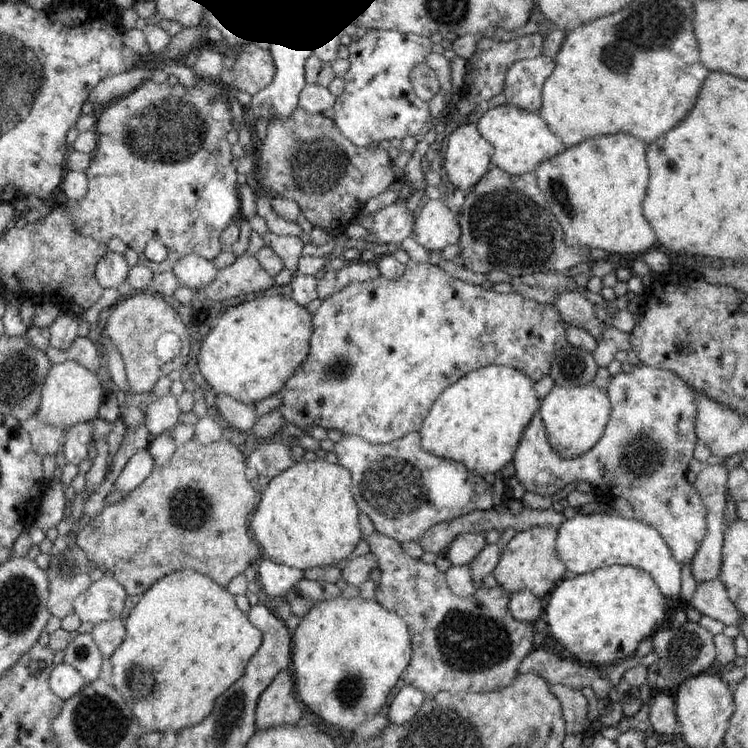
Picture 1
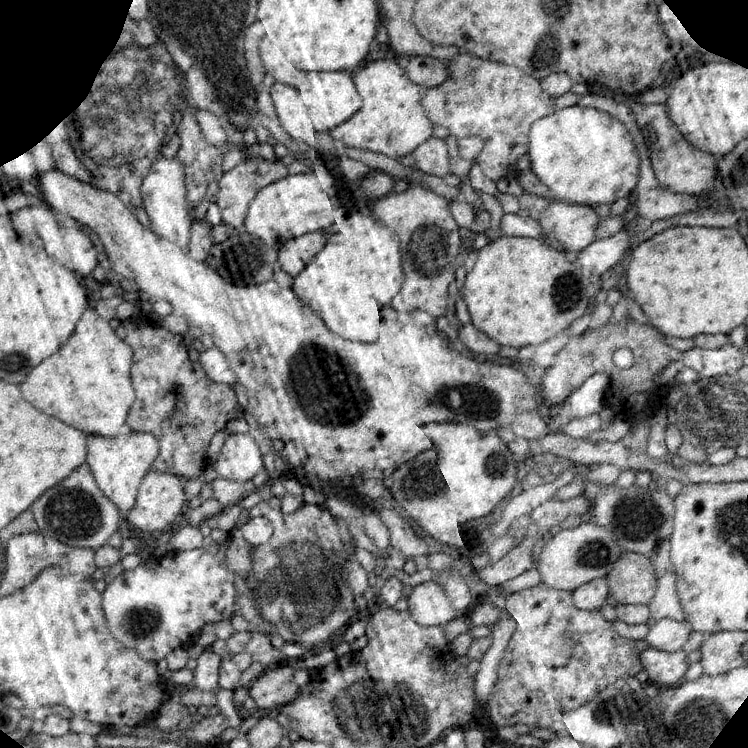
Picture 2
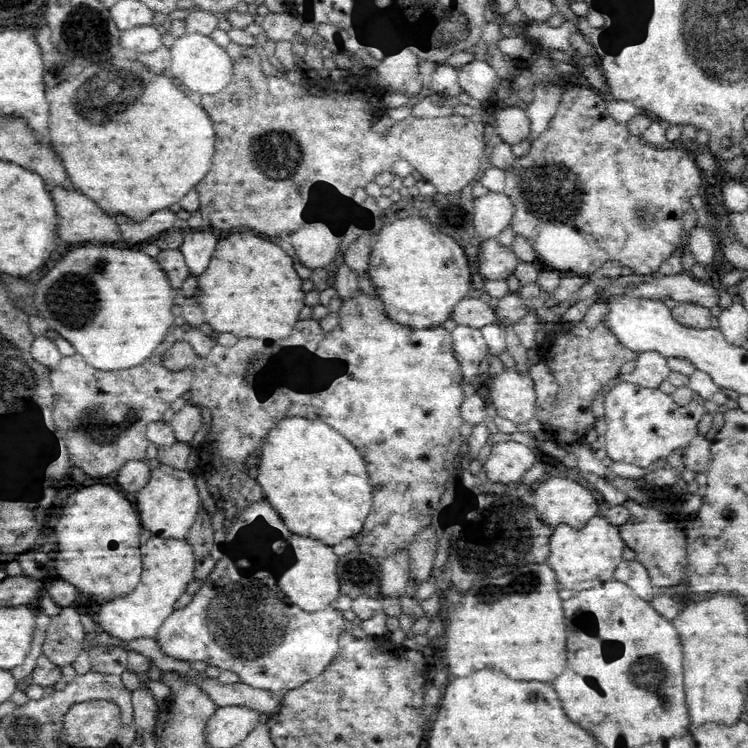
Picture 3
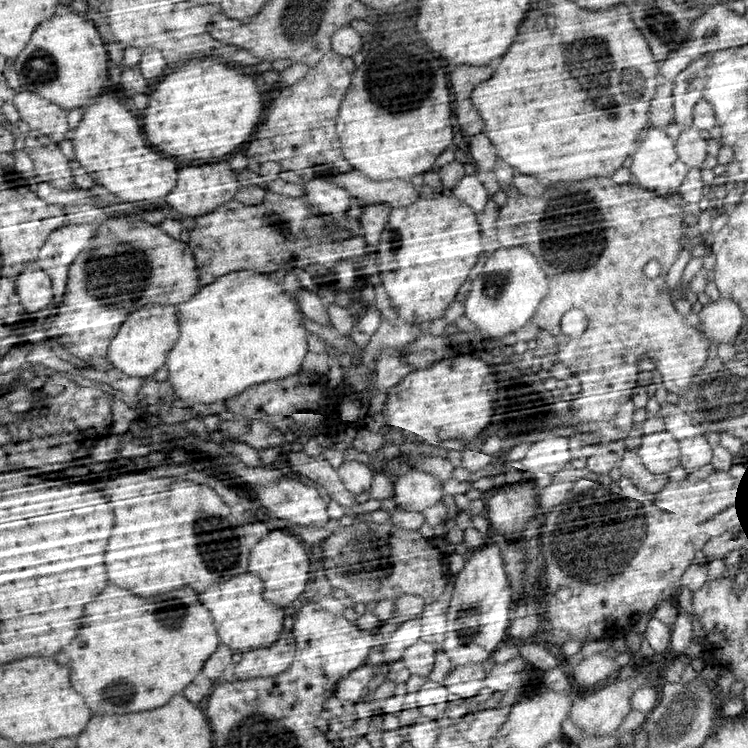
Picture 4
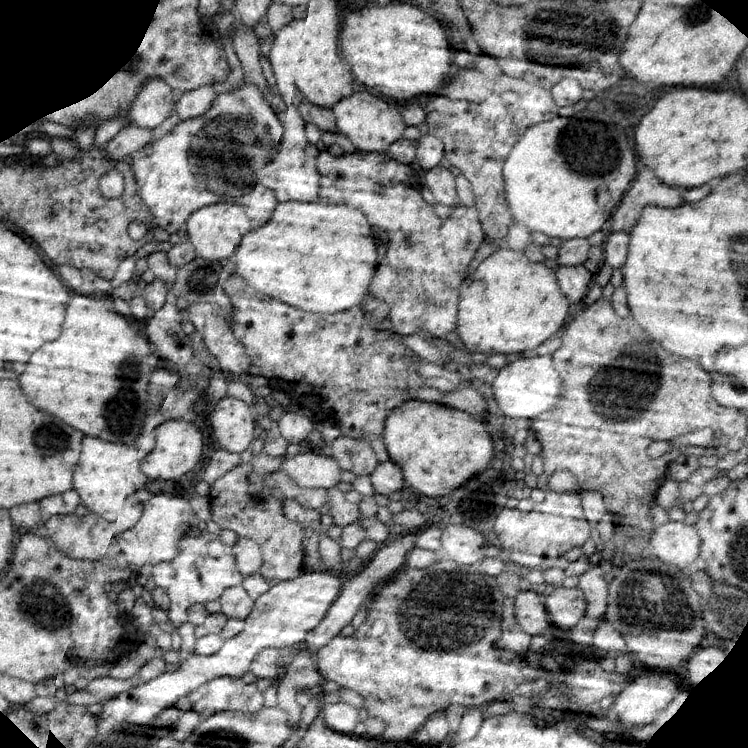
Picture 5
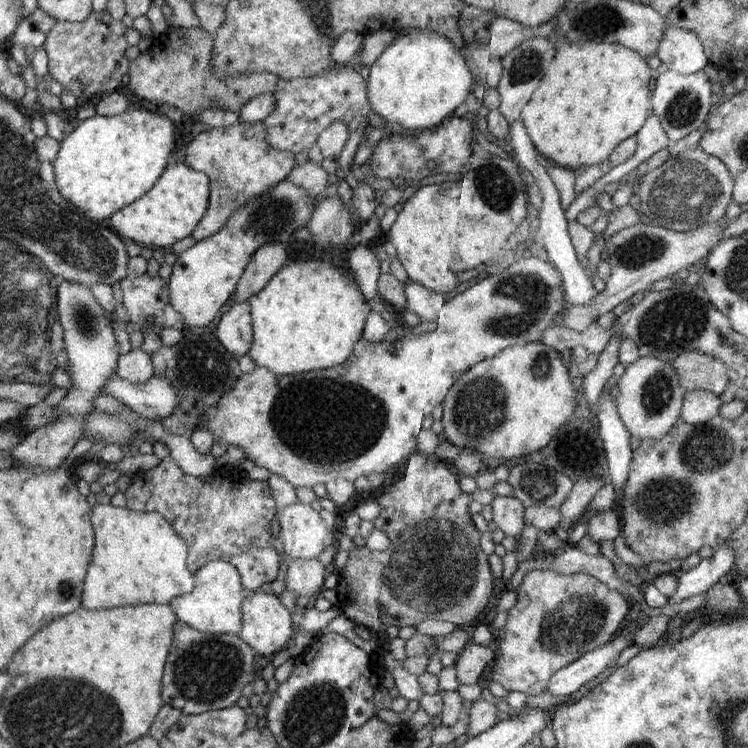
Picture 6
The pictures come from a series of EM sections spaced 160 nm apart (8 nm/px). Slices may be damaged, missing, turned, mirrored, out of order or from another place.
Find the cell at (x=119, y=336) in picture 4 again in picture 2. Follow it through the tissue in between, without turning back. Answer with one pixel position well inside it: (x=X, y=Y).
(x=307, y=203)

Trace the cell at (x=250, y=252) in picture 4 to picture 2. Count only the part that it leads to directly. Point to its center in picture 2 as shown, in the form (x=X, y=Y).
(x=422, y=220)

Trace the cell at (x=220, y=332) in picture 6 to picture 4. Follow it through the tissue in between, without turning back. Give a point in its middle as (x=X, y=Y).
(x=130, y=265)

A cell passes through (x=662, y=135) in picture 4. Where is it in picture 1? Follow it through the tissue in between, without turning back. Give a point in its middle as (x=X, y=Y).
(x=102, y=600)

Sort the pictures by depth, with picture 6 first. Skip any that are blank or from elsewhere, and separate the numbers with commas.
6, 2, 1, 3, 5, 4

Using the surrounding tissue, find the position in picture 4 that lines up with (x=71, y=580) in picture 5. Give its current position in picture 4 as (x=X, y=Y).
(x=270, y=714)

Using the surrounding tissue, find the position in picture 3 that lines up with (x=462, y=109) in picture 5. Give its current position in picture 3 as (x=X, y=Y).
(x=113, y=432)

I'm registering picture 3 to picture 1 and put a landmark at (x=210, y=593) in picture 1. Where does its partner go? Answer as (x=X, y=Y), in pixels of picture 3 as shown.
(x=187, y=175)

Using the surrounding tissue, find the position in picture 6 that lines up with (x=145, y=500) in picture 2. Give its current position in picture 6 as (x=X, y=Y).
(x=254, y=620)

